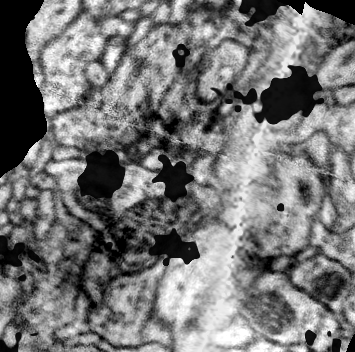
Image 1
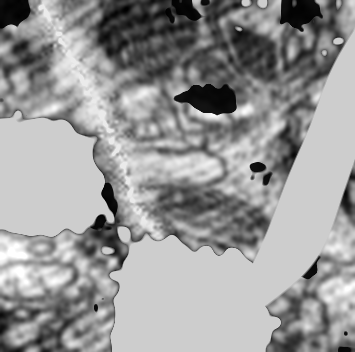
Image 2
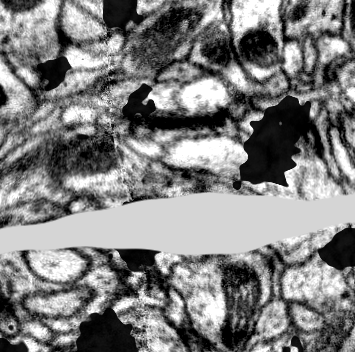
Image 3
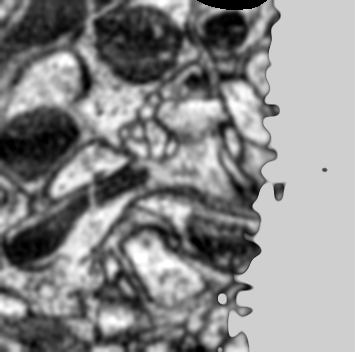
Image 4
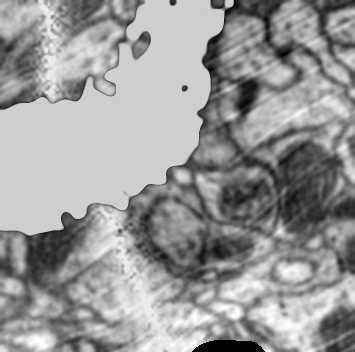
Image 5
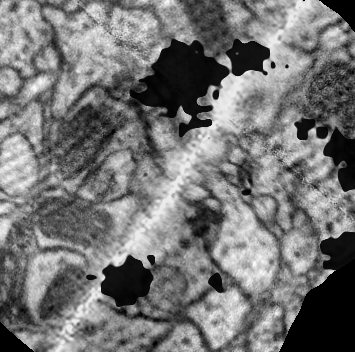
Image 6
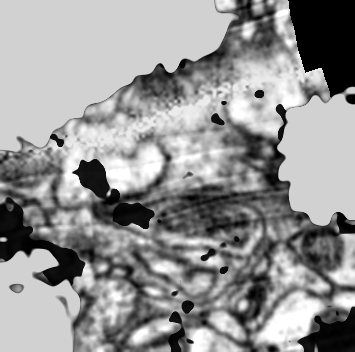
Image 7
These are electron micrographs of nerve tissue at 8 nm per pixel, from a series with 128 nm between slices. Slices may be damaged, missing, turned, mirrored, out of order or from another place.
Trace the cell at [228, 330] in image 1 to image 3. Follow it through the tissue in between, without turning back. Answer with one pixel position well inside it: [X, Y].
[293, 60]

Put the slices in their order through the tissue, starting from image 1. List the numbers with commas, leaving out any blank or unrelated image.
1, 3, 2, 7, 4, 5, 6

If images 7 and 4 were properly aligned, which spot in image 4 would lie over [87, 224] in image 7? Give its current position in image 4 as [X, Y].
[86, 211]

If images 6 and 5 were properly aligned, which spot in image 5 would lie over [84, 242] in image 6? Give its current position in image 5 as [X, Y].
[308, 154]

